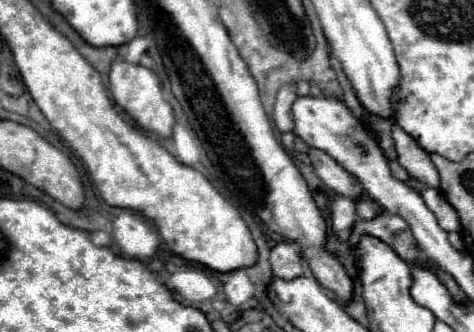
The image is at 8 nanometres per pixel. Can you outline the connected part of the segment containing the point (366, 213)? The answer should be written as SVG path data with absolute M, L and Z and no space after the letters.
M370 199L358 201L356 203L356 209L358 209L358 217L362 217L362 219L372 219L378 213L378 209L374 207L374 203Z

